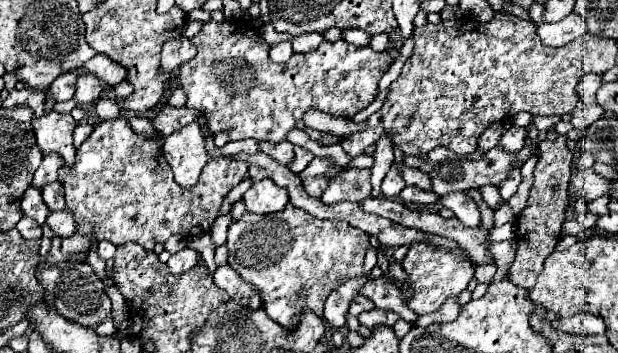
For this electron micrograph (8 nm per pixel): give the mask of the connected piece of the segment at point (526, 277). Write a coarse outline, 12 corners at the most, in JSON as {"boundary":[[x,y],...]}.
{"boundary":[[538,145],[509,279],[533,287],[561,239],[573,157]]}

